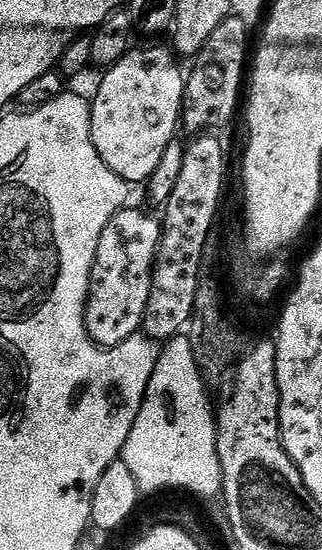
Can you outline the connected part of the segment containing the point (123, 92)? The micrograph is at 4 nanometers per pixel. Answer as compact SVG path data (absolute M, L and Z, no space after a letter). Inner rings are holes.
M170 46L138 47L128 51L125 57L121 57L121 61L102 72L103 80L95 91L95 99L90 100L93 145L101 161L105 161L105 165L109 165L109 169L113 169L113 173L117 173L117 177L129 185L146 184L160 164L165 149L177 137L175 130L181 127L185 86L185 71L179 68L180 60Z

